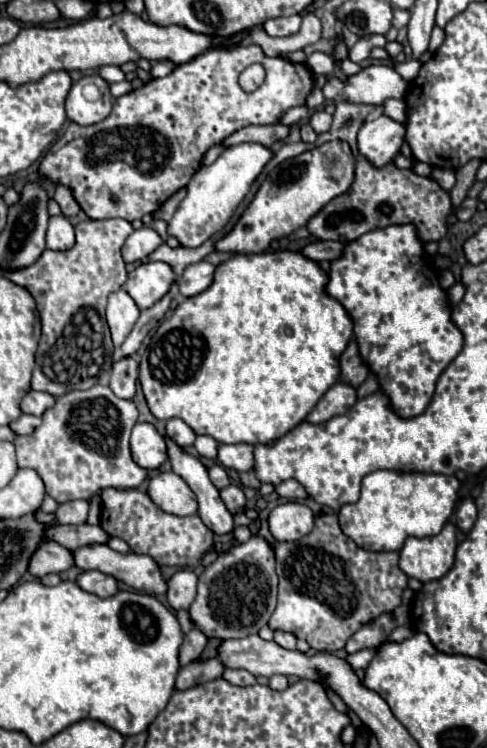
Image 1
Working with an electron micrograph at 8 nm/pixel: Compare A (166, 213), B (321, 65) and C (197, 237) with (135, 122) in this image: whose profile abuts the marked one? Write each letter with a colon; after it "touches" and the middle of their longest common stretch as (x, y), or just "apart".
A: touches (168, 198)
B: touches (309, 68)
C: touches (193, 175)

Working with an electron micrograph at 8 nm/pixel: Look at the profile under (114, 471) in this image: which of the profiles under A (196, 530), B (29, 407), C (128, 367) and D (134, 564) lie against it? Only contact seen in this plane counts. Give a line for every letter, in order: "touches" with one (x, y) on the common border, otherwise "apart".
A: touches (117, 488)
B: touches (48, 407)
C: touches (115, 393)
D: apart

